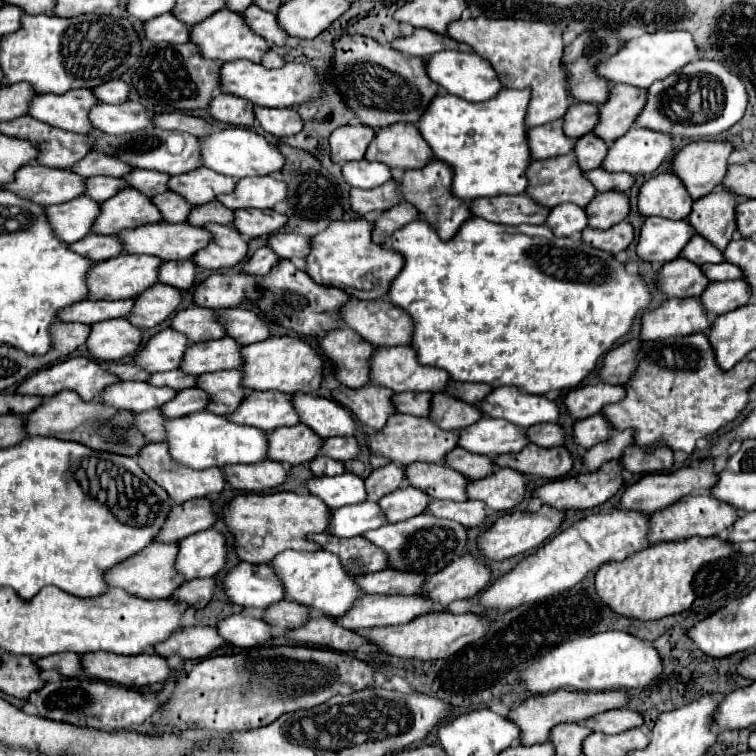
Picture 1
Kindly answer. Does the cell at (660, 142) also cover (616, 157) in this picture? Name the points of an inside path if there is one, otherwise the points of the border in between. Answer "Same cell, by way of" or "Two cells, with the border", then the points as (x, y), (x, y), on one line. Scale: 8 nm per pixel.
Same cell, by way of (663, 145), (641, 150)

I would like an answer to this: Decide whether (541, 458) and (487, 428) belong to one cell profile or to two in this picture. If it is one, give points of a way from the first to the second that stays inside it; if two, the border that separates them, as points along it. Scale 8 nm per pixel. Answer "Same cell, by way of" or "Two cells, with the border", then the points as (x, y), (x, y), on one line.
Two cells, with the border (492, 459), (498, 455), (521, 451), (527, 445), (527, 442)

